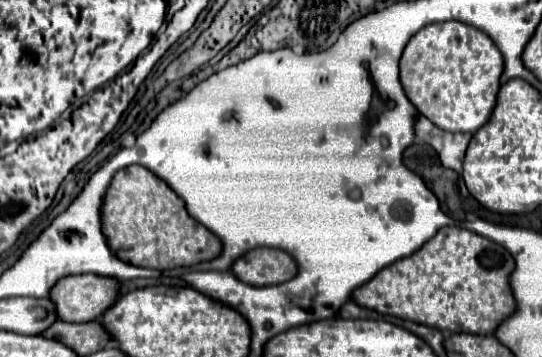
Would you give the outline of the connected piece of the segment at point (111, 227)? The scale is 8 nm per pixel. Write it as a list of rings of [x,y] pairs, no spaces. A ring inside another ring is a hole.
[[[128,166],[114,174],[102,198],[100,218],[114,256],[134,266],[154,270],[192,266],[216,258],[222,250],[220,240],[186,212],[182,198],[144,166]]]

